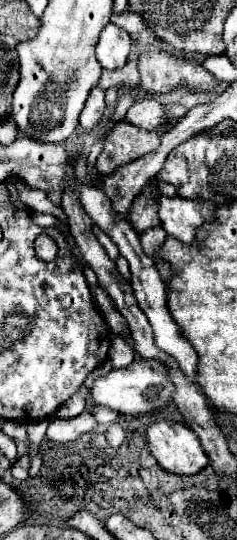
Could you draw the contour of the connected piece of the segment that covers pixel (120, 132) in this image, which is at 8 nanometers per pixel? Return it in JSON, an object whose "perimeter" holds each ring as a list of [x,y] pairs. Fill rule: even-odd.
{"perimeter":[[[127,120],[117,122],[105,136],[105,148],[97,158],[97,170],[101,174],[111,174],[115,168],[129,164],[141,158],[147,152],[153,152],[161,142],[161,136],[153,136]]]}

